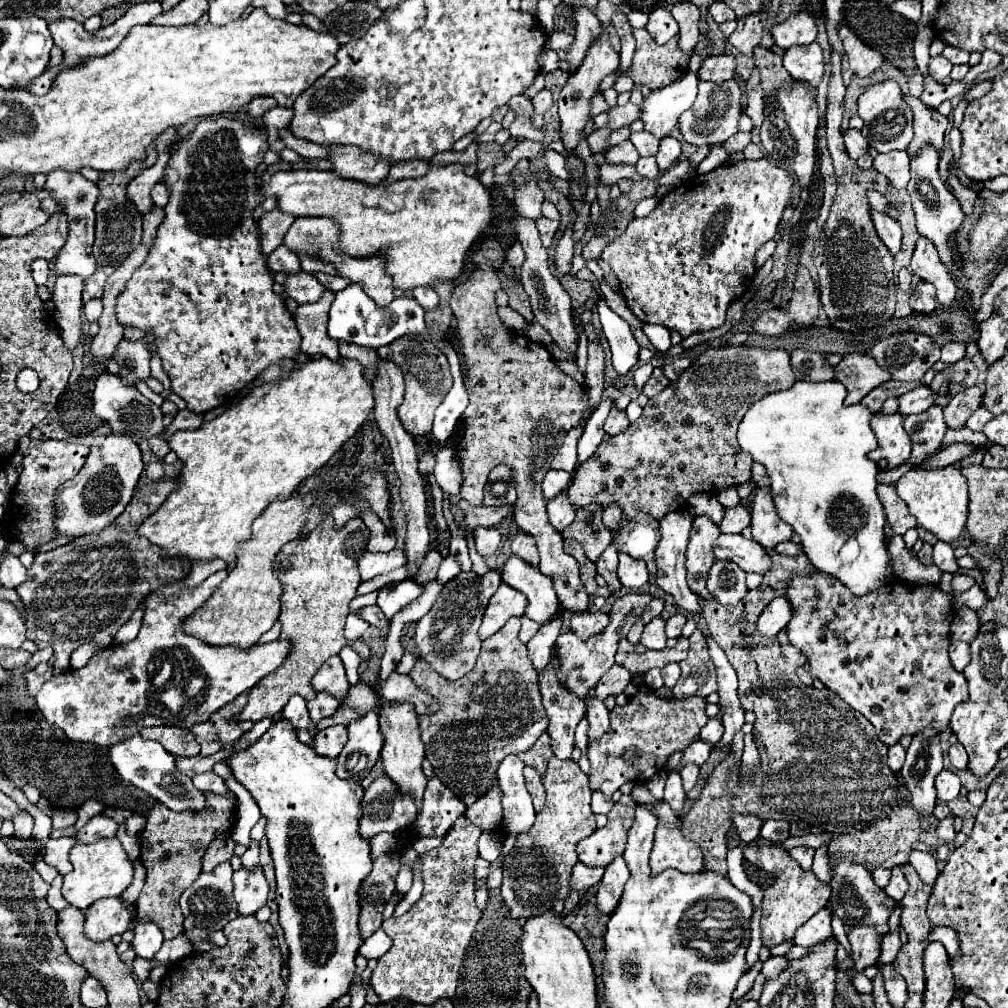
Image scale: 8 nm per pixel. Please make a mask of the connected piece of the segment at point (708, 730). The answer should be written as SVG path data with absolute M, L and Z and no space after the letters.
M718 717L716 719L708 719L708 723L700 731L700 739L706 741L708 745L712 745L712 747L718 745L722 735L724 735L724 725L722 725L722 721Z

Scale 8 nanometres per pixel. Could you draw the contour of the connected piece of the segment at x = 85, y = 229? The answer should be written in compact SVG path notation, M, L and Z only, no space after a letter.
M54 169L48 173L46 179L46 191L50 195L64 203L64 213L68 215L70 221L70 233L66 239L66 245L60 249L58 259L56 259L56 275L80 275L88 279L96 271L96 261L92 257L92 245L94 245L94 225L96 225L96 213L94 213L94 203L98 197L98 187L96 183L84 179L80 173L70 173L64 169Z

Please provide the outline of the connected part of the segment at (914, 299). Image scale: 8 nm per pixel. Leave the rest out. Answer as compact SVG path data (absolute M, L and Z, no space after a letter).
M920 281L912 295L910 295L910 307L918 313L932 313L936 307L938 307L938 301L936 301L936 289L932 287L932 283L928 281Z

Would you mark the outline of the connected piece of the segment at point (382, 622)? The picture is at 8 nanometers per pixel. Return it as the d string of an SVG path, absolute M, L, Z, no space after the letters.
M372 605L372 607L362 607L360 609L360 617L370 623L370 625L376 625L384 635L386 635L386 629L388 629L388 619L384 617L382 609L378 605Z

